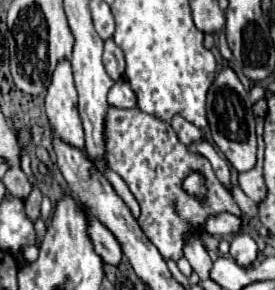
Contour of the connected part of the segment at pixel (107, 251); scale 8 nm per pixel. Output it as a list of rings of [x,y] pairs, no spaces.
[[[92,219],[88,233],[90,233],[94,249],[102,257],[102,261],[118,267],[122,261],[122,249],[120,249],[120,243],[116,241],[116,237],[108,231],[108,227],[104,227],[100,221]]]

